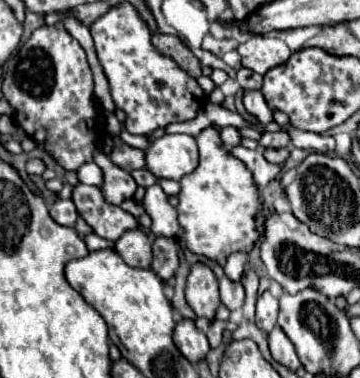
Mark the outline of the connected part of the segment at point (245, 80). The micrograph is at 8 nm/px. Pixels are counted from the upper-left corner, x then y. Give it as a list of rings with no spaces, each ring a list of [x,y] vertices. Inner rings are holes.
[[[239,68],[235,80],[239,82],[239,86],[243,90],[253,90],[253,88],[261,88],[263,76],[257,74],[257,72],[253,72],[253,70],[249,70],[249,68]]]

